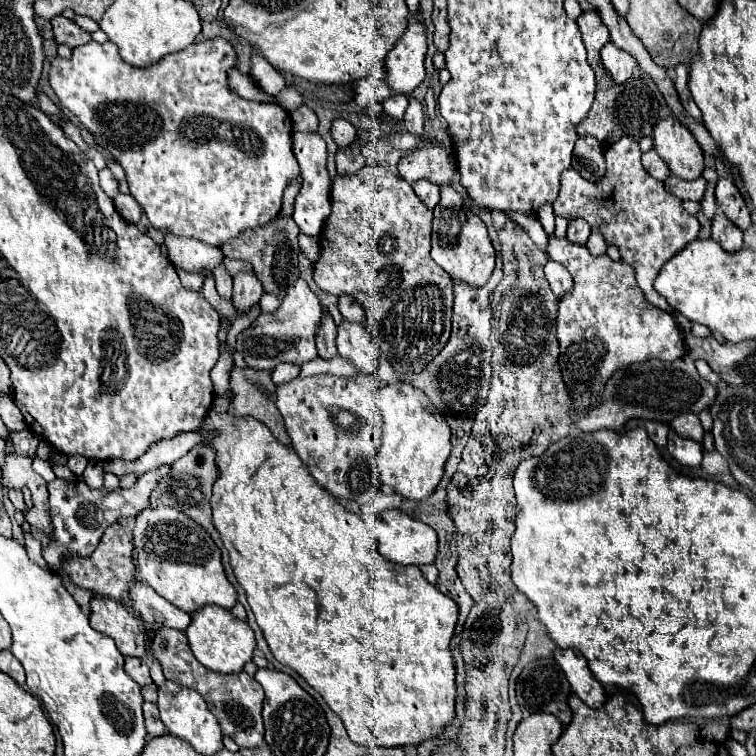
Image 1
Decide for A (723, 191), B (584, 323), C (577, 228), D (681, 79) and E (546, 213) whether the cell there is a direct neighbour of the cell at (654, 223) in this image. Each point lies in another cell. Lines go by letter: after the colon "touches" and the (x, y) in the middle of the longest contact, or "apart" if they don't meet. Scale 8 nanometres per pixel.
A: apart
B: touches (642, 290)
C: touches (584, 221)
D: apart
E: touches (552, 210)

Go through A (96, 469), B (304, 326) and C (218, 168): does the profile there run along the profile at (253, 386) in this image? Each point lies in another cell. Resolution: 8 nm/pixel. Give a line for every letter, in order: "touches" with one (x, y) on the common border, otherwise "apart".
A: apart
B: touches (259, 369)
C: apart

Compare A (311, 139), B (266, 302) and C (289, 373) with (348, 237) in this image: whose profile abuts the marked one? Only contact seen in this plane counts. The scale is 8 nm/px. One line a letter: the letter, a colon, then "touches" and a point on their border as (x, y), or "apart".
A: touches (331, 208)
B: apart
C: apart

